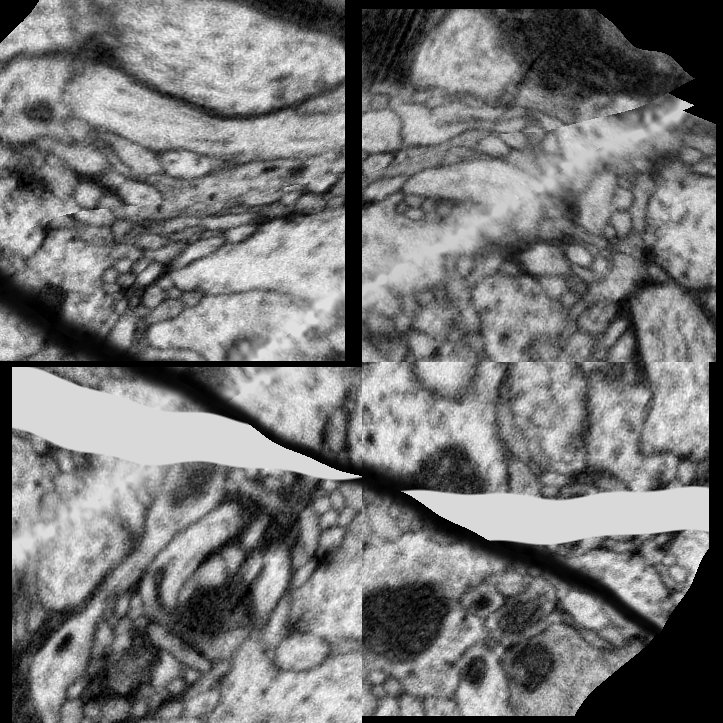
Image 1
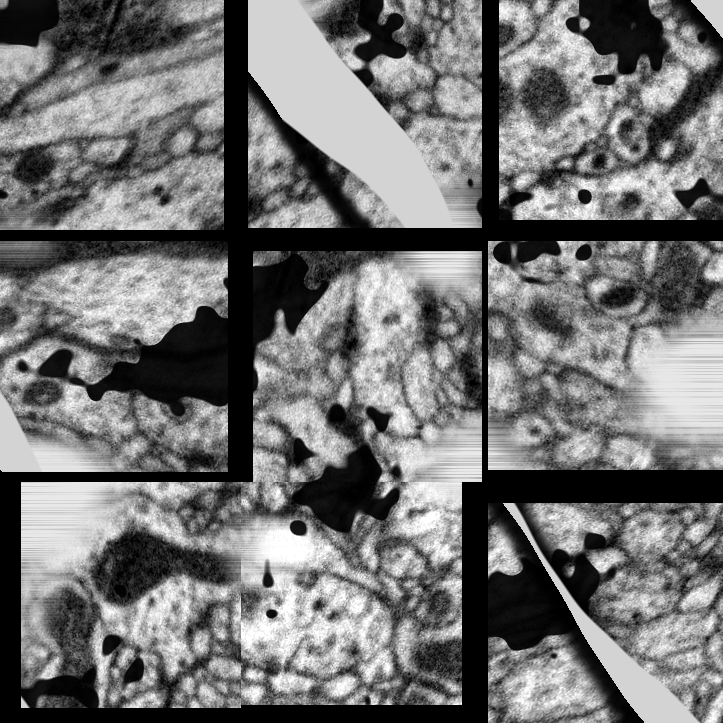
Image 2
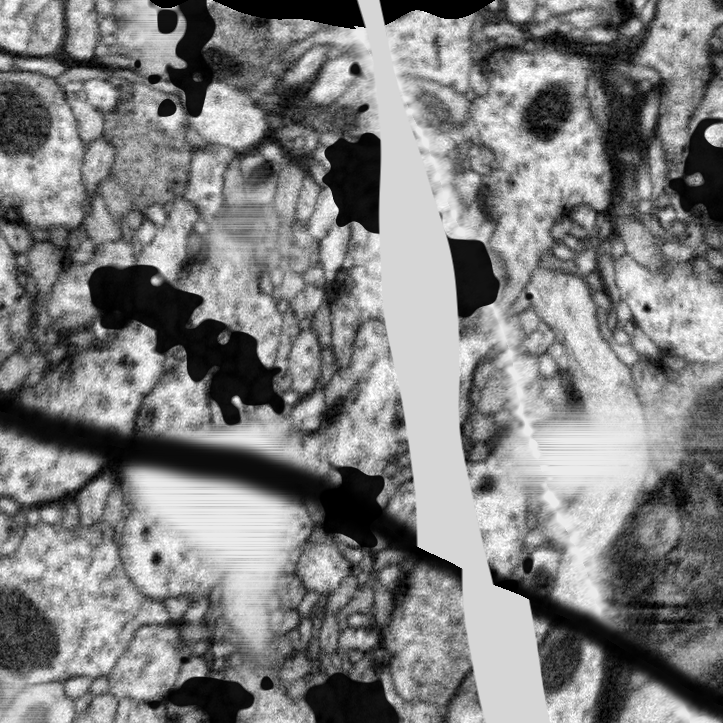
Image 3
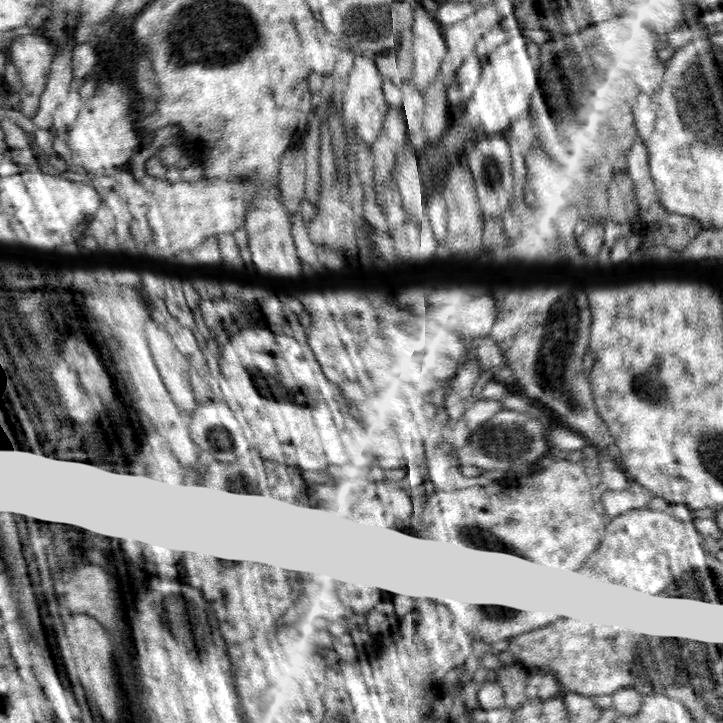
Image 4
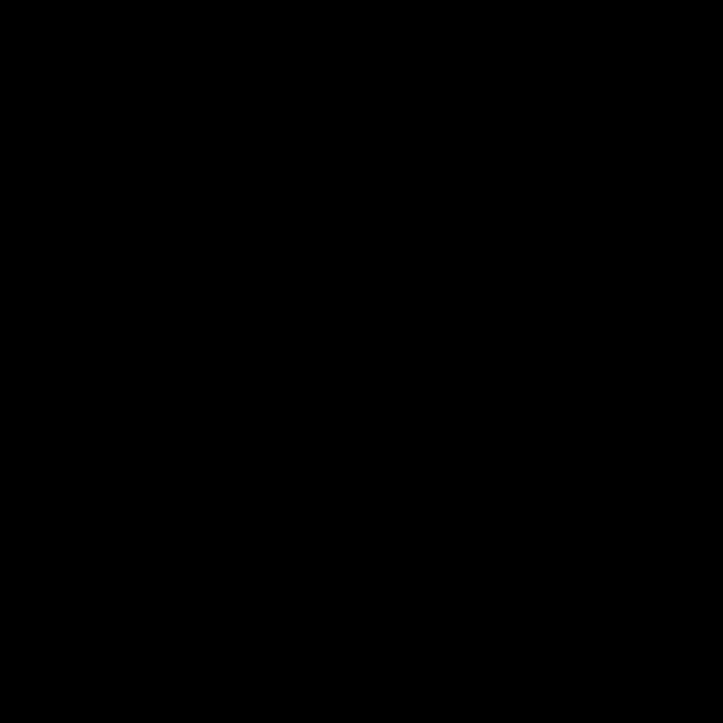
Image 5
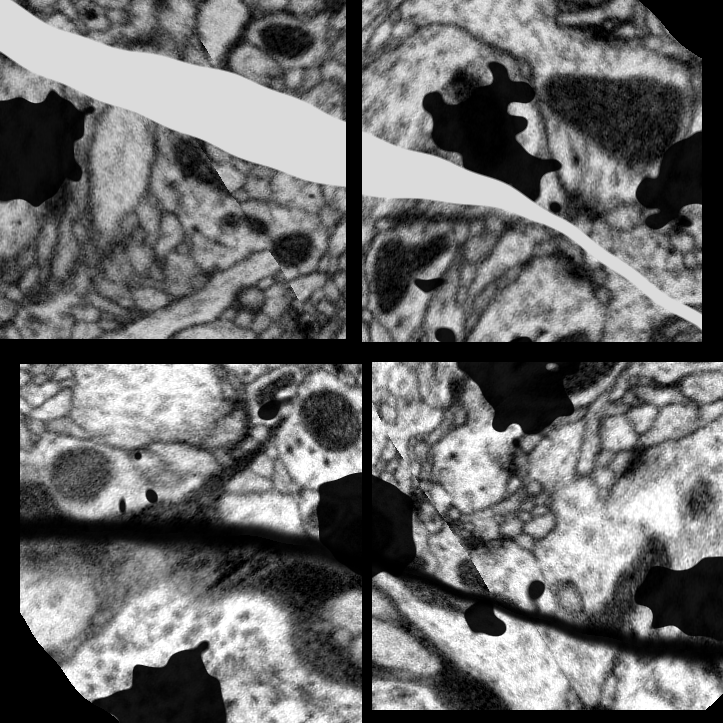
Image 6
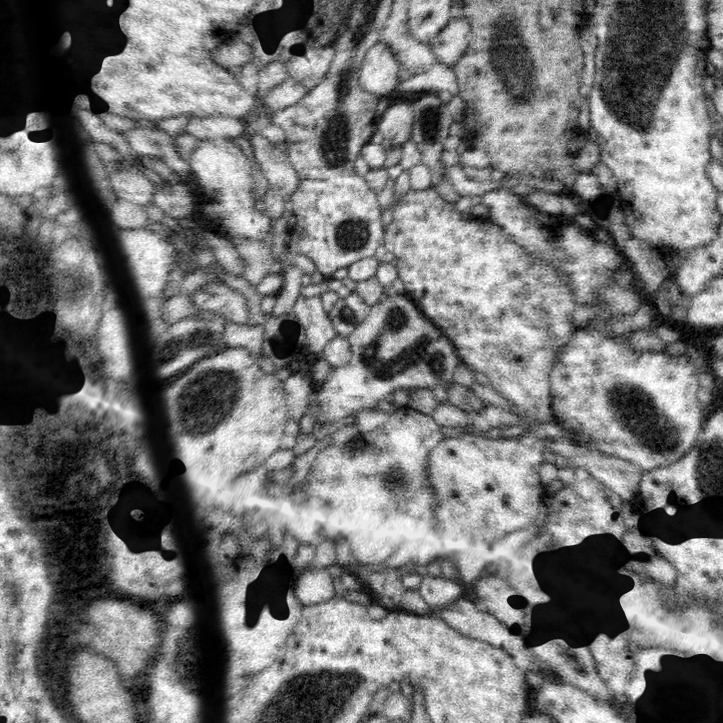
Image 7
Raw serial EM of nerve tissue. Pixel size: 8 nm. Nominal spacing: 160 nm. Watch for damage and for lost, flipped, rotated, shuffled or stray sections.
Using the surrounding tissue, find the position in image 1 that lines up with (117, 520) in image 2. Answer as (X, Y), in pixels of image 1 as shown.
(246, 316)

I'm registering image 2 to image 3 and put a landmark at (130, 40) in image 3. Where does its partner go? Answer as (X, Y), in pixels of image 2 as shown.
(708, 457)

